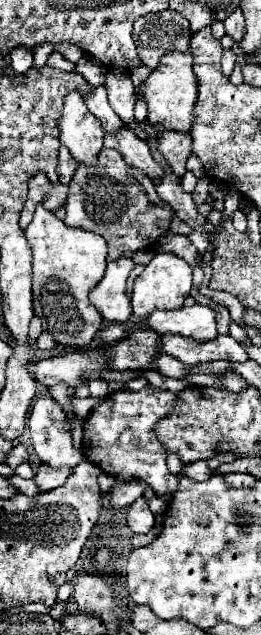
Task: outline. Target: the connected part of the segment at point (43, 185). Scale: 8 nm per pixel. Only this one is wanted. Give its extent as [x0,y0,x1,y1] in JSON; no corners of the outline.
[20,175,68,229]

